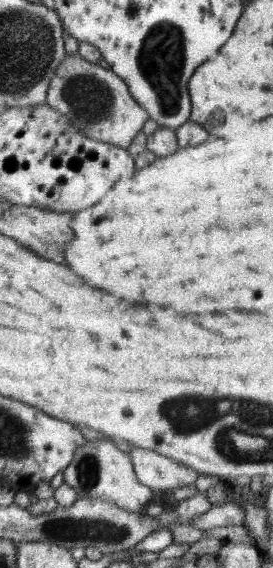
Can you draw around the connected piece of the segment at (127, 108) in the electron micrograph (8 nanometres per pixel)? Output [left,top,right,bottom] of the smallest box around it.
[47,53,149,149]

